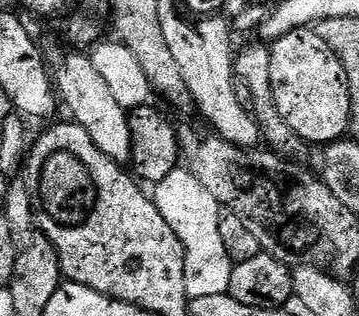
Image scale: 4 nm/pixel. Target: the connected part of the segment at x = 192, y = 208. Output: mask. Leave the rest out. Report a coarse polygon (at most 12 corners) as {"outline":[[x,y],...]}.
{"outline":[[186,168],[152,199],[185,246],[190,299],[229,293],[222,207]]}

